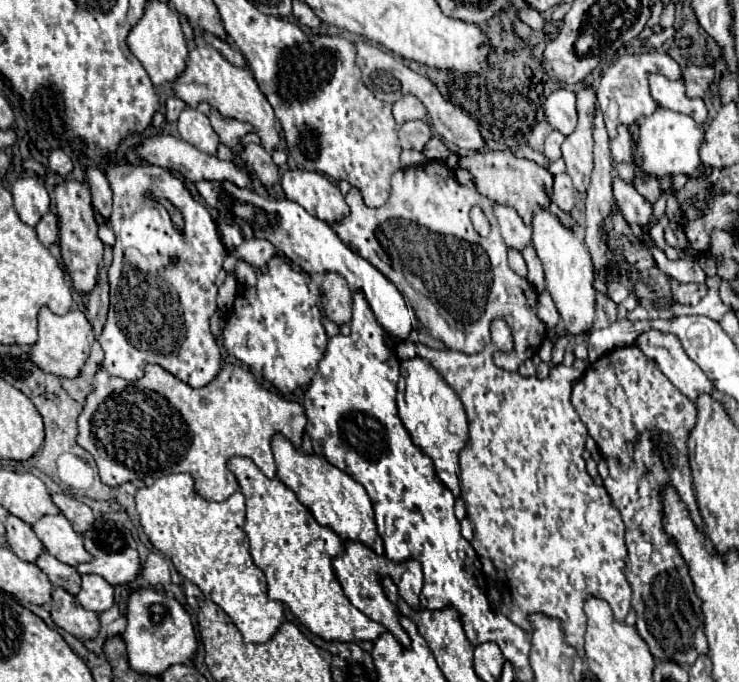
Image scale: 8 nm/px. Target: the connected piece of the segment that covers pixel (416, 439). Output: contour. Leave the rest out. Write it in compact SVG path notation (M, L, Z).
M425 359L401 361L399 393L397 393L399 417L413 437L413 443L433 461L435 477L453 493L460 497L459 453L469 441L469 423L465 409L455 395L455 391L443 381L443 377Z

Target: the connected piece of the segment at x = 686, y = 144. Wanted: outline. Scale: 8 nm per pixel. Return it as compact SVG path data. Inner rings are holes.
M659 107L653 115L639 117L635 123L639 129L637 139L633 139L629 125L617 127L617 137L611 139L613 161L637 167L637 159L641 159L641 171L655 179L665 175L693 175L699 169L699 147L705 131L691 117Z

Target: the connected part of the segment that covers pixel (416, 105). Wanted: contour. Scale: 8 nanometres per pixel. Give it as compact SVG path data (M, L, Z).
M405 95L393 103L393 117L397 123L405 123L405 121L413 121L413 119L425 119L425 115L427 115L427 109L413 95Z

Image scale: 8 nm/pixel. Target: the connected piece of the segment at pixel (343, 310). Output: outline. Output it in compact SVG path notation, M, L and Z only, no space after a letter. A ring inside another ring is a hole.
M327 273L321 283L321 309L325 317L337 325L351 321L351 291L339 273Z

